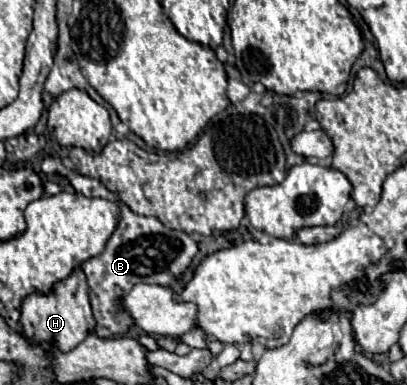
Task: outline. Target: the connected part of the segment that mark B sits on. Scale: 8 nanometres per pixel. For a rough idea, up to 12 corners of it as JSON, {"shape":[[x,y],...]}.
{"shape":[[119,204],[105,252],[81,266],[97,322],[135,326],[123,298],[139,282],[173,286],[199,244]]}

